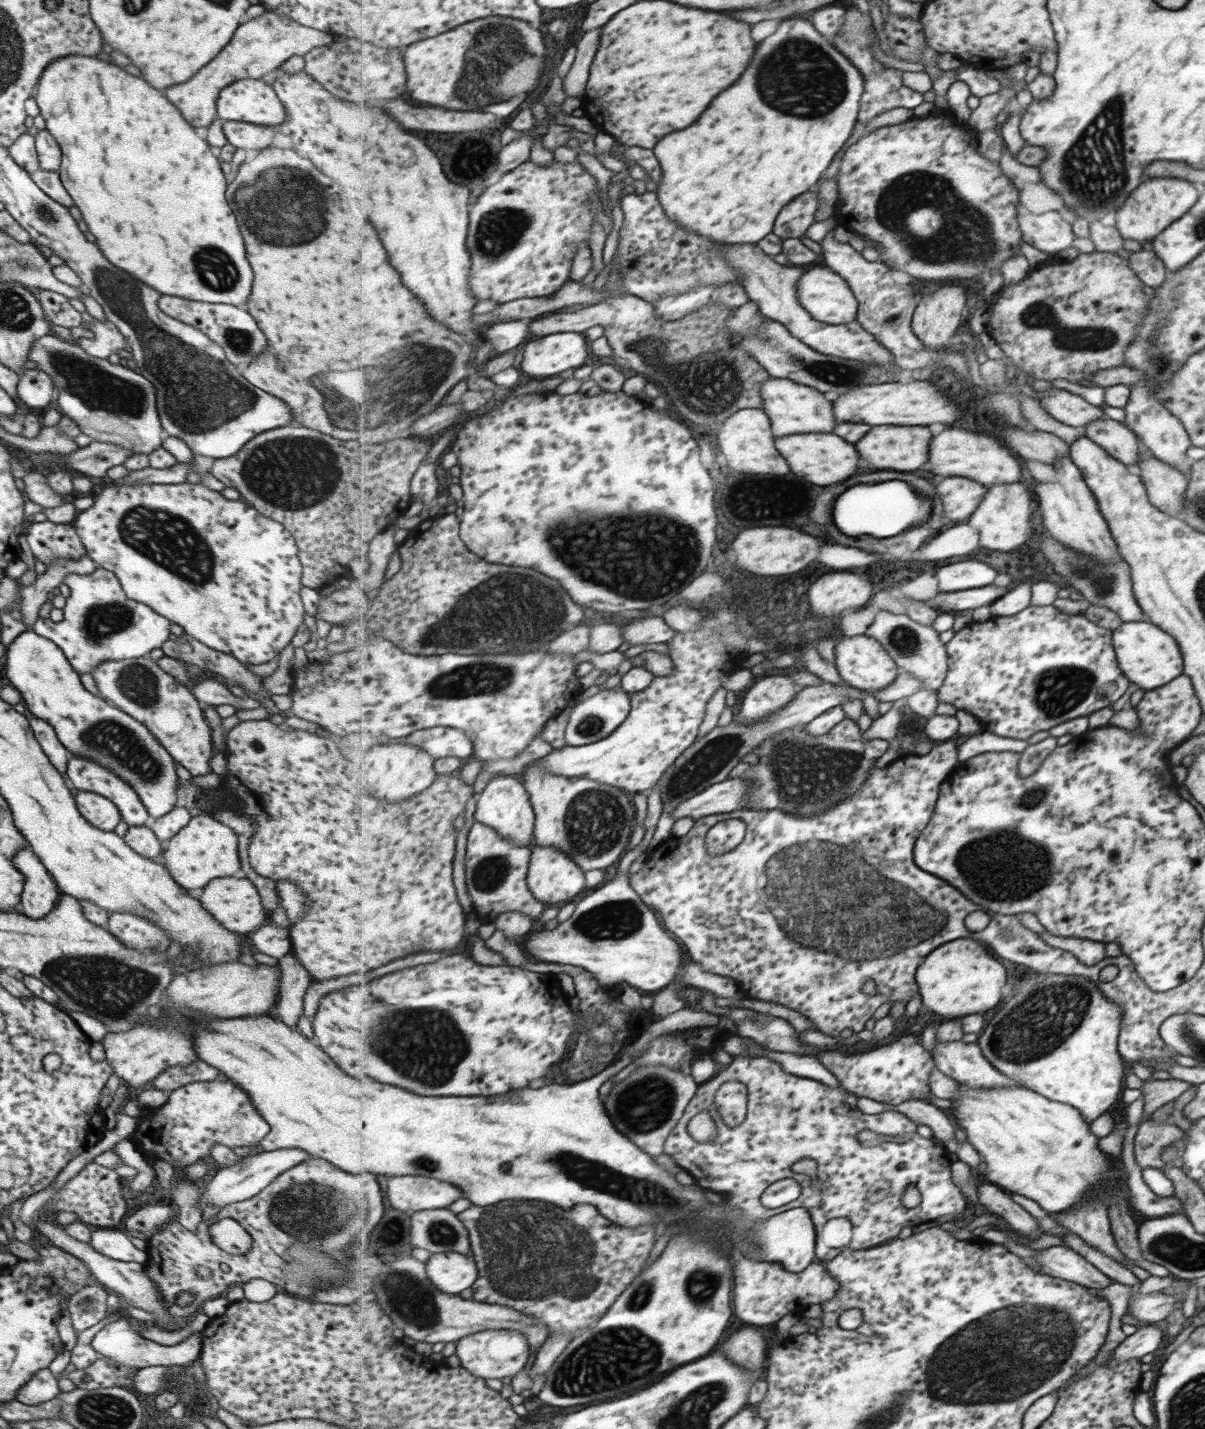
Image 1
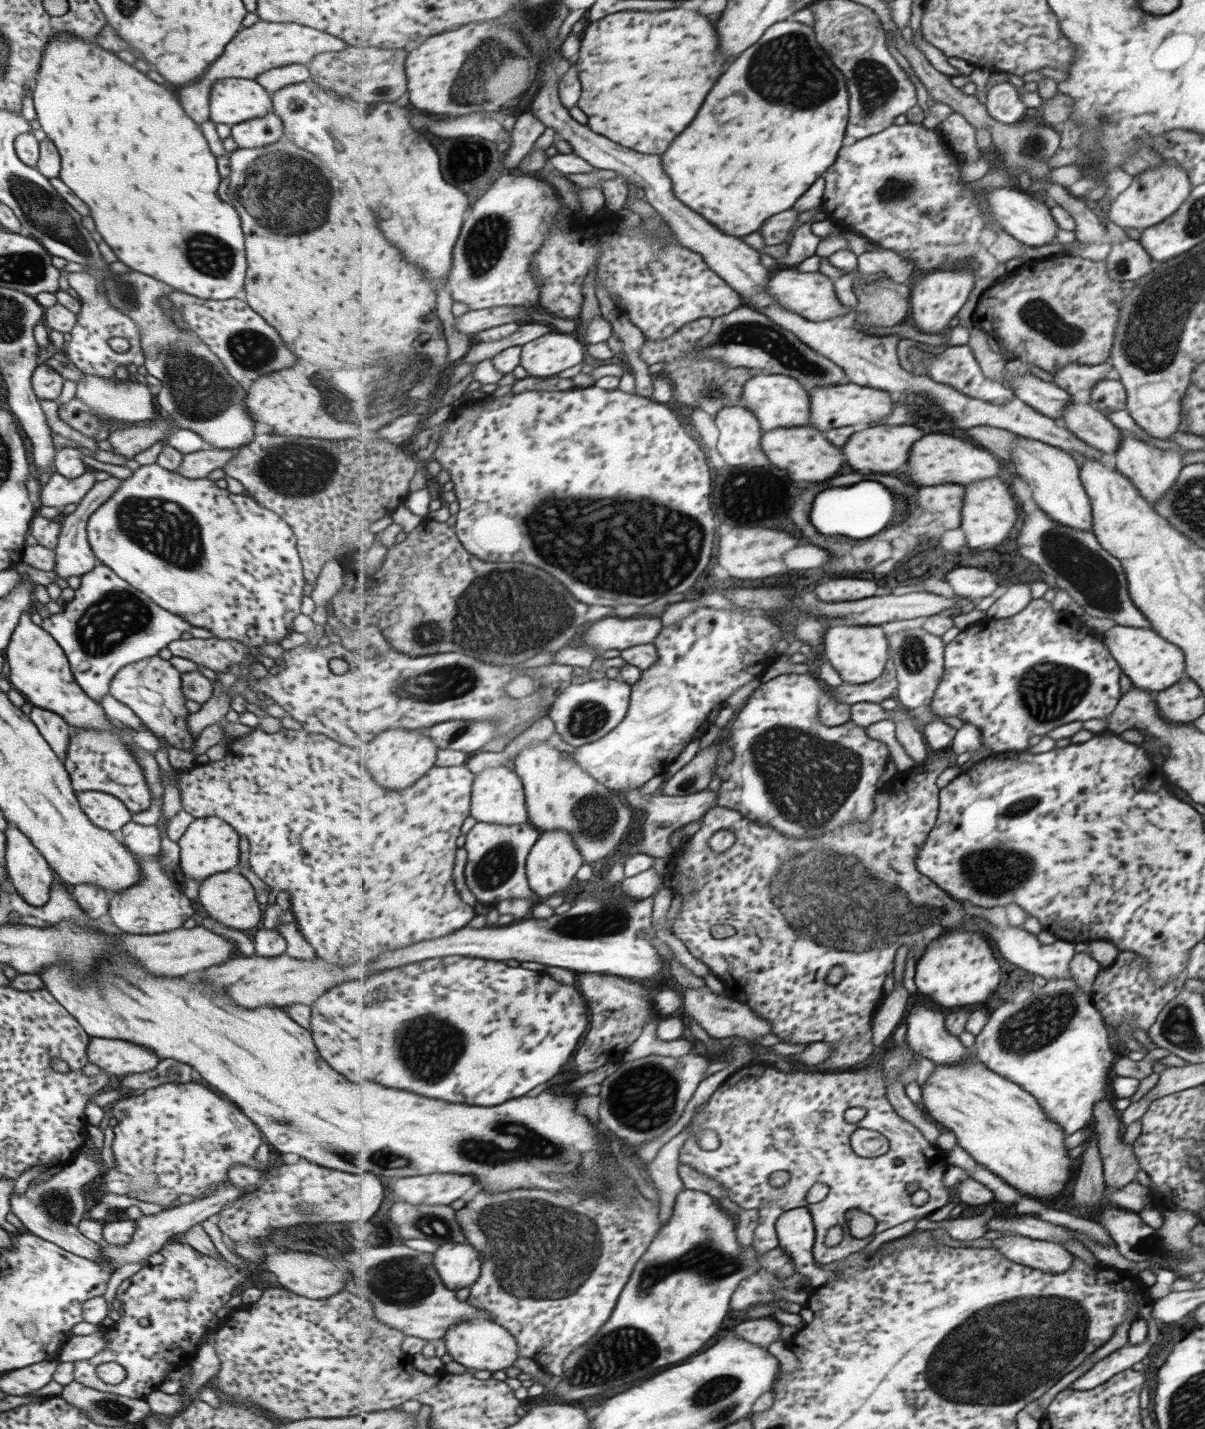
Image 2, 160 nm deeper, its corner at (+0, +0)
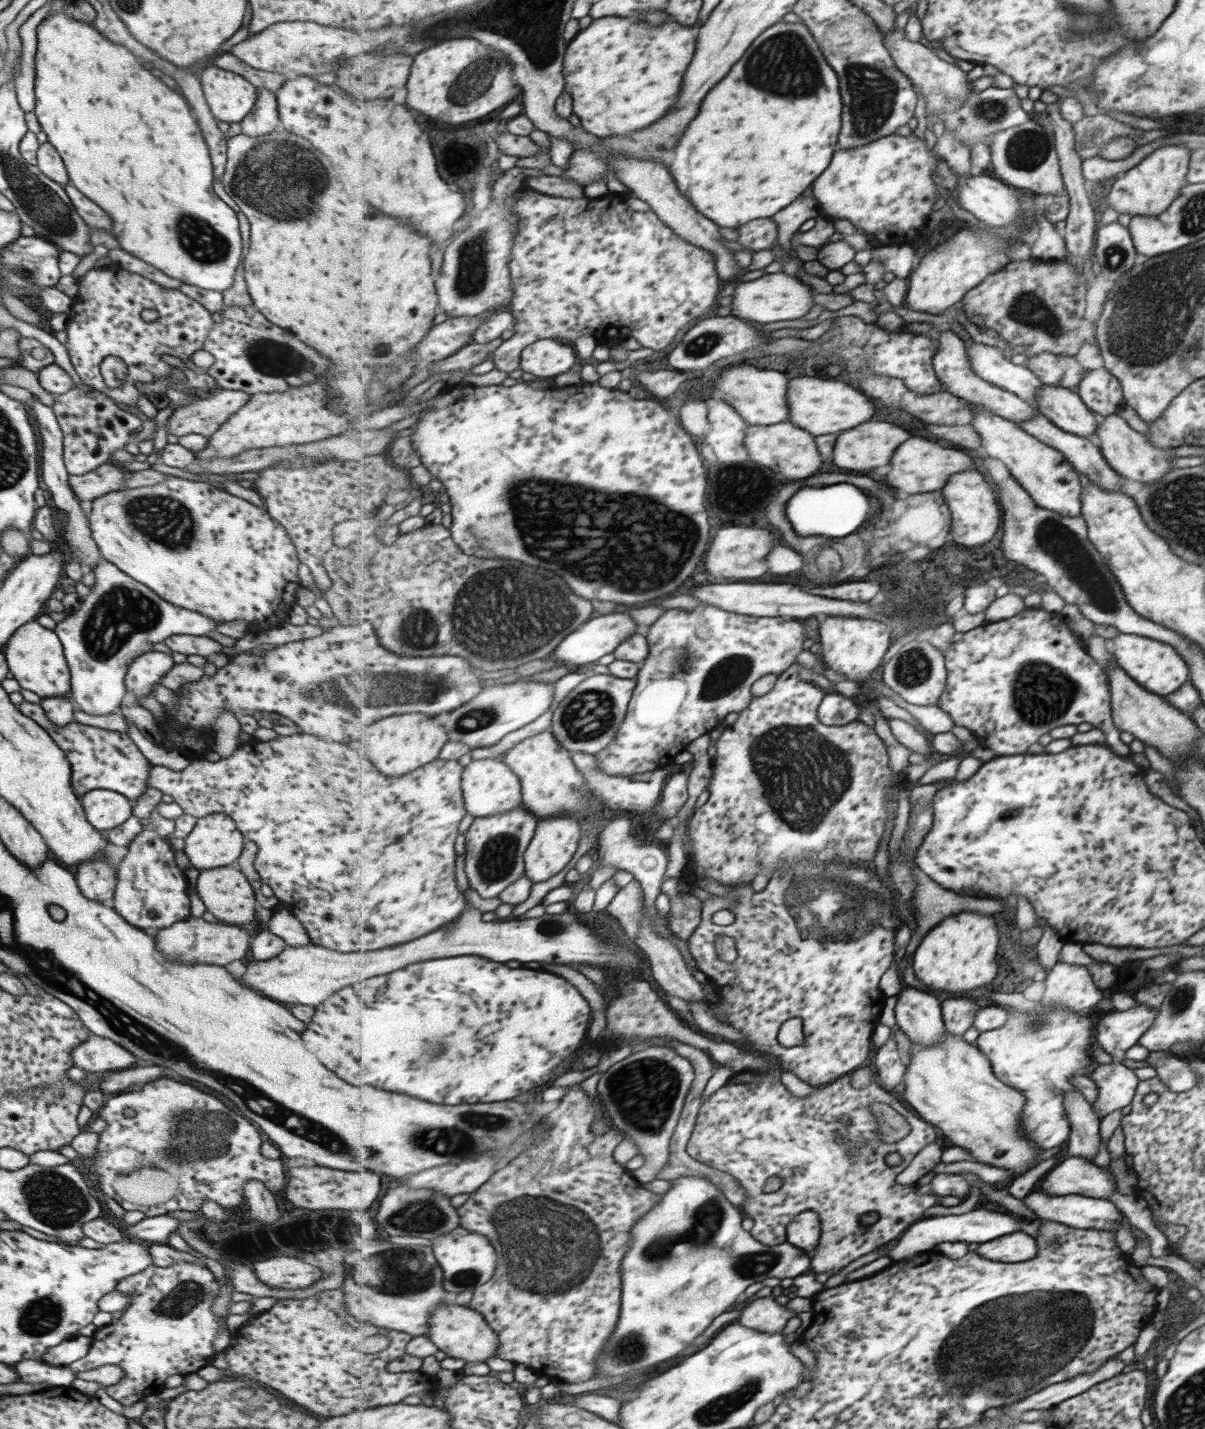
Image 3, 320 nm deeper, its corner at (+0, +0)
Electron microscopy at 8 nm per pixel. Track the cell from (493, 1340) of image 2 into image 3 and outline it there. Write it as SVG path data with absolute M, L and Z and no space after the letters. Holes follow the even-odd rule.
M443 1304L431 1318L430 1339L447 1356L462 1358L467 1362L487 1362L489 1358L497 1357L500 1350L500 1334L488 1323L480 1311L473 1310L467 1304Z

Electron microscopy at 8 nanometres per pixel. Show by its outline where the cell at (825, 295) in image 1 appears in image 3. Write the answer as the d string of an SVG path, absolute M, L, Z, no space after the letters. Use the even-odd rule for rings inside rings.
M783 272L765 274L757 280L743 282L736 286L734 293L727 300L732 303L731 314L743 320L757 324L781 322L781 320L797 320L809 314L813 306L813 288L801 282L801 278L787 276Z

